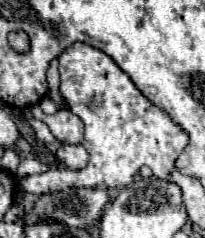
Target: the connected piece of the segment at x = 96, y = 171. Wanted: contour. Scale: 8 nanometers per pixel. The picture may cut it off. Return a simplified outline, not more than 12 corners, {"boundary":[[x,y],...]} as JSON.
{"boundary":[[102,50],[60,56],[60,94],[86,126],[74,176],[32,194],[166,180],[188,134]]}

